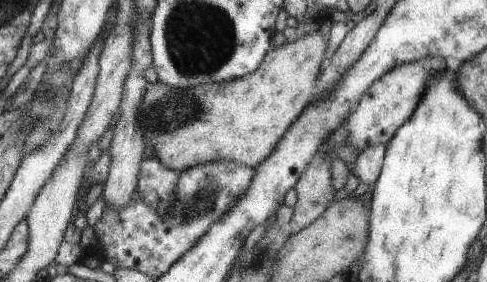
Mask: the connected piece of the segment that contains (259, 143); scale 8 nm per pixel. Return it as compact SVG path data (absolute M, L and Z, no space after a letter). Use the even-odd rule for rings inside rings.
M318 30L301 35L295 42L285 43L278 49L271 49L260 67L244 78L191 89L171 88L159 81L150 84L138 110L138 121L146 142L154 148L154 155L165 167L178 173L217 160L236 162L251 168L259 167L274 153L293 123L314 101L315 82L322 73L327 48L328 41Z

